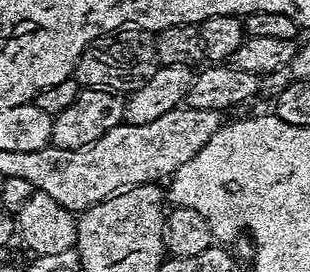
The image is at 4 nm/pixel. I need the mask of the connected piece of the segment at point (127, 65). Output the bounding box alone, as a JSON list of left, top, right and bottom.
[73,26,160,94]

